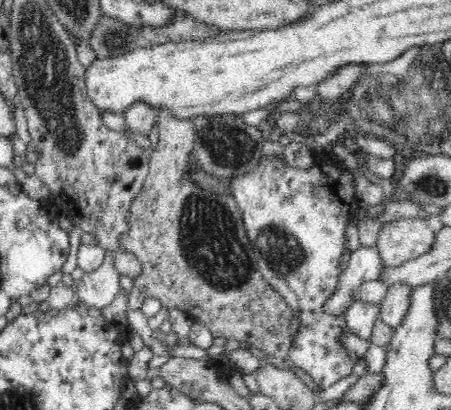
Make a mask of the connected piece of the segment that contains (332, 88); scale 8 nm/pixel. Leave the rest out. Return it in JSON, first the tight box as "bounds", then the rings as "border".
{"bounds":[315,65,365,105],"border":[[[343,65],[330,77],[324,78],[315,88],[325,104],[333,105],[340,96],[357,80],[361,72],[365,72],[365,65]]]}

